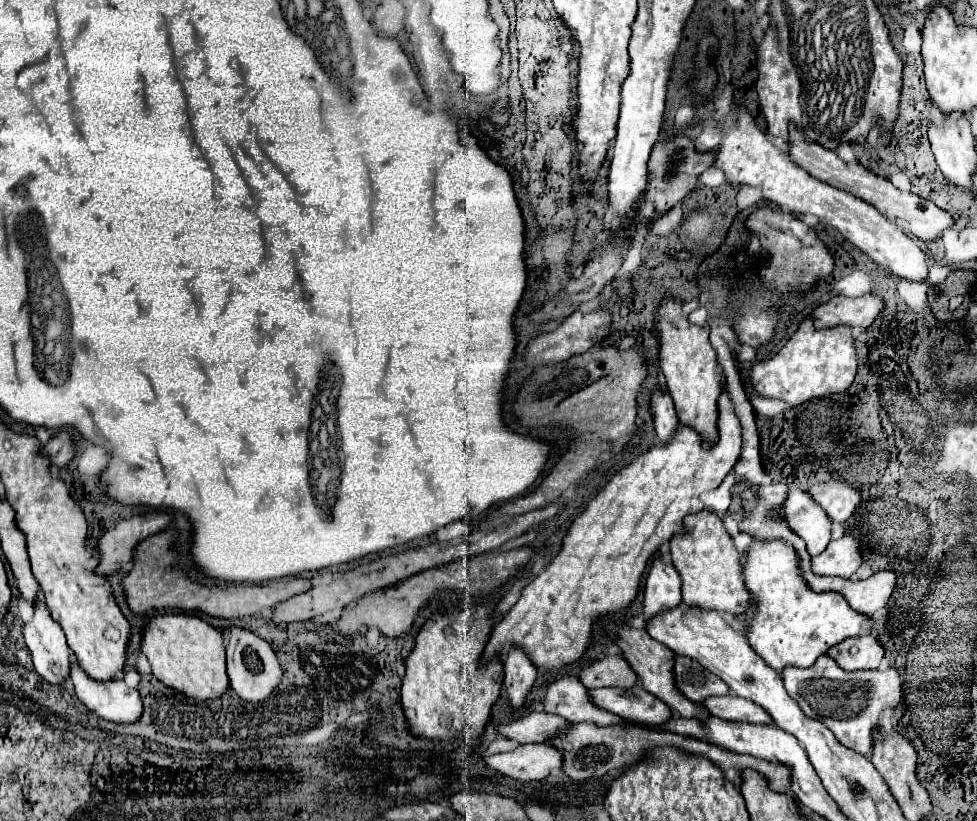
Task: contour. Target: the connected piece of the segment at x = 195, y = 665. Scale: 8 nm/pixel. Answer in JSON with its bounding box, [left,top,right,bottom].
[142,614,230,700]

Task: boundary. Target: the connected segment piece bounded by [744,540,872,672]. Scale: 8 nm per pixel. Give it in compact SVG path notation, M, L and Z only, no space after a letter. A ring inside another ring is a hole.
M752 540L744 564L744 580L752 598L758 600L758 612L748 620L748 642L776 672L788 666L812 666L832 644L848 636L858 636L860 630L872 622L872 616L852 610L844 596L836 592L814 592L802 578L796 550L786 540Z

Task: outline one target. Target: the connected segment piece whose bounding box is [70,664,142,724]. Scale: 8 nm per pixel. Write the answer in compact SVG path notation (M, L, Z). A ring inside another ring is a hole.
M72 664L70 678L74 682L76 696L96 716L118 724L132 724L140 720L142 716L140 694L138 690L128 688L124 680L114 680L112 684L96 684L88 680L84 672L80 672L78 664Z

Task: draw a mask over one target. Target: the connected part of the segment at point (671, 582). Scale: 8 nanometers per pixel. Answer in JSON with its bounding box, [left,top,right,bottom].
[644,558,680,622]

